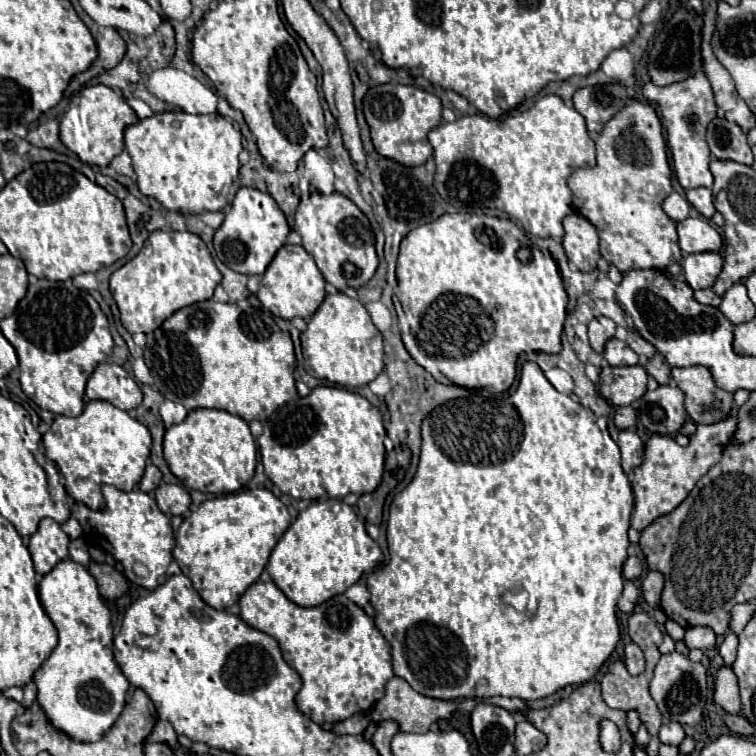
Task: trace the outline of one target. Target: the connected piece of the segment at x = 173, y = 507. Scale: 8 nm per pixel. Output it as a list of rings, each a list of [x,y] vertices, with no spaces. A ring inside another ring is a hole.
[[[162,482],[154,490],[154,498],[156,498],[160,510],[168,516],[182,516],[190,510],[190,494],[186,488],[178,486],[178,484]]]

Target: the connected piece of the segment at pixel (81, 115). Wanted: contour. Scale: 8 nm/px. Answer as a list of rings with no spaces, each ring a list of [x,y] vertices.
[[[96,84],[82,88],[78,94],[70,98],[70,108],[64,112],[60,120],[60,140],[66,148],[78,154],[82,162],[108,166],[110,160],[124,150],[124,128],[136,122],[138,116],[122,98],[122,94],[114,92],[104,84]]]

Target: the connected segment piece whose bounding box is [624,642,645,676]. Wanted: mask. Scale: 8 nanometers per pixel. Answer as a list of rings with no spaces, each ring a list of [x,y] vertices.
[[[630,642],[630,644],[626,646],[624,662],[626,662],[626,666],[628,666],[628,672],[630,672],[632,676],[642,674],[642,672],[645,670],[644,658],[634,658],[634,642]]]

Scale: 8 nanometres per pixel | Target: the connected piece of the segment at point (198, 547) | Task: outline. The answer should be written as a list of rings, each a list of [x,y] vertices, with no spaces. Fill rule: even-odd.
[[[266,488],[256,490],[242,490],[228,494],[224,498],[212,498],[198,506],[196,512],[190,512],[176,534],[176,546],[174,546],[174,560],[178,562],[180,570],[192,580],[194,590],[200,594],[200,598],[212,606],[212,608],[228,608],[240,600],[240,596],[246,592],[250,584],[254,584],[264,566],[268,564],[270,552],[276,546],[278,538],[282,538],[284,530],[292,524],[292,516],[288,508]]]

